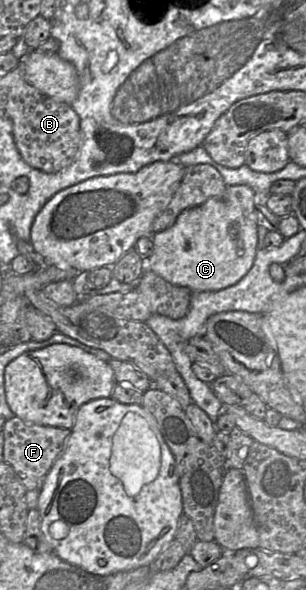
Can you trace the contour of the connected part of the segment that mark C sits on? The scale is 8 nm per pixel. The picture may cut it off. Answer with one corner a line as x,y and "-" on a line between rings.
227,186
222,196
184,210
171,227
153,234
153,253
146,269
192,292
217,291
236,284
251,269
258,250
257,198
249,186

